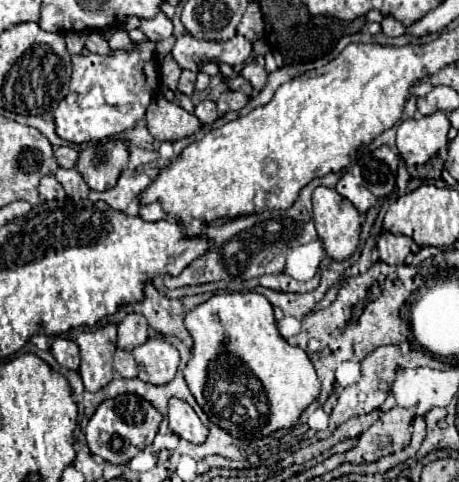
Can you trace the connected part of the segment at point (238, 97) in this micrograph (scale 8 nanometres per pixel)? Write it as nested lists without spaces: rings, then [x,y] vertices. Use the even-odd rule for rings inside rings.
[[[227,90],[221,94],[221,98],[217,100],[217,108],[219,108],[219,114],[227,114],[227,112],[235,112],[235,110],[241,110],[245,104],[249,102],[249,98],[241,92],[233,92],[233,90]]]

